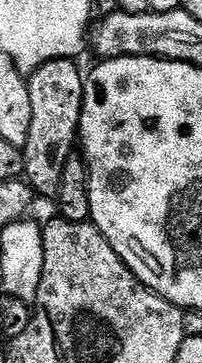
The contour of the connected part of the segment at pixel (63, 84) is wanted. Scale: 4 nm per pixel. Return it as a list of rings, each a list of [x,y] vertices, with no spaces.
[[[60,57],[43,63],[27,77],[31,95],[31,129],[23,150],[24,180],[29,182],[38,198],[56,198],[63,179],[63,167],[67,167],[67,159],[74,156],[79,141],[85,77],[77,64],[76,60]]]

